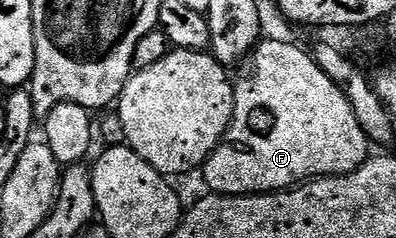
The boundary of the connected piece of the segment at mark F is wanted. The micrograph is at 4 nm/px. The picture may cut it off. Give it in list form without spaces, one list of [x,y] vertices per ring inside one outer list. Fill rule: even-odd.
[[[263,39],[254,46],[250,73],[234,85],[234,117],[221,143],[210,152],[204,166],[211,194],[244,197],[256,193],[277,193],[319,177],[343,177],[368,159],[366,133],[346,96],[328,79],[313,56],[298,45]]]

